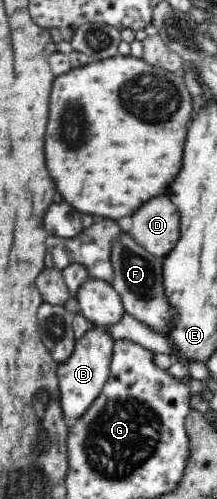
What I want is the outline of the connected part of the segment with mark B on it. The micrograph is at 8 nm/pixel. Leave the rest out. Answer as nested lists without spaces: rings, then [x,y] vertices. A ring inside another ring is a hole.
[[[92,325],[90,330],[77,339],[71,357],[57,368],[59,380],[60,404],[63,416],[80,418],[103,390],[110,376],[111,358],[115,338],[107,331],[109,325]]]

